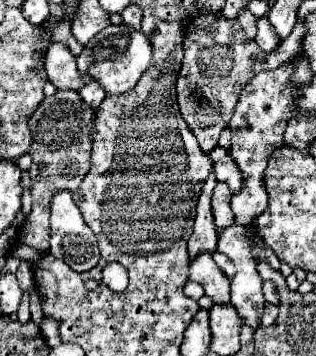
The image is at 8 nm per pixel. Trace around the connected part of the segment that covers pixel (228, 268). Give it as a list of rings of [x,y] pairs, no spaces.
[[[214,252],[214,254],[212,254],[212,258],[214,258],[214,262],[220,266],[220,270],[222,270],[228,278],[232,278],[232,276],[234,276],[234,264],[232,264],[224,254]]]

